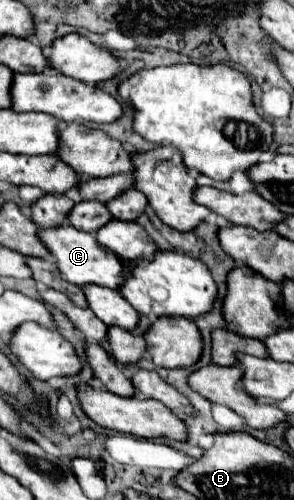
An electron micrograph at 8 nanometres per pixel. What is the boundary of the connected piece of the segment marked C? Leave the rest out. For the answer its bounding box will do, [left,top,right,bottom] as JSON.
[38,223,126,289]

